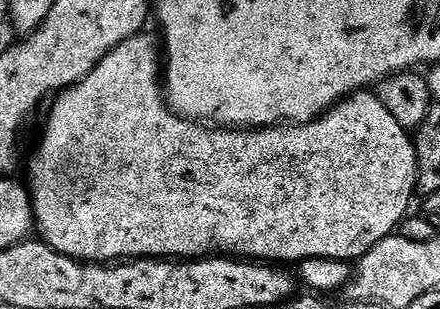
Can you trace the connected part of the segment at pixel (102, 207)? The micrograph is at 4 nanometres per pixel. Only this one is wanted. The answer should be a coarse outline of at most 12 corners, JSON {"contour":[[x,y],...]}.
{"contour":[[133,35],[53,100],[41,242],[81,263],[357,261],[416,195],[369,90],[170,110]]}

